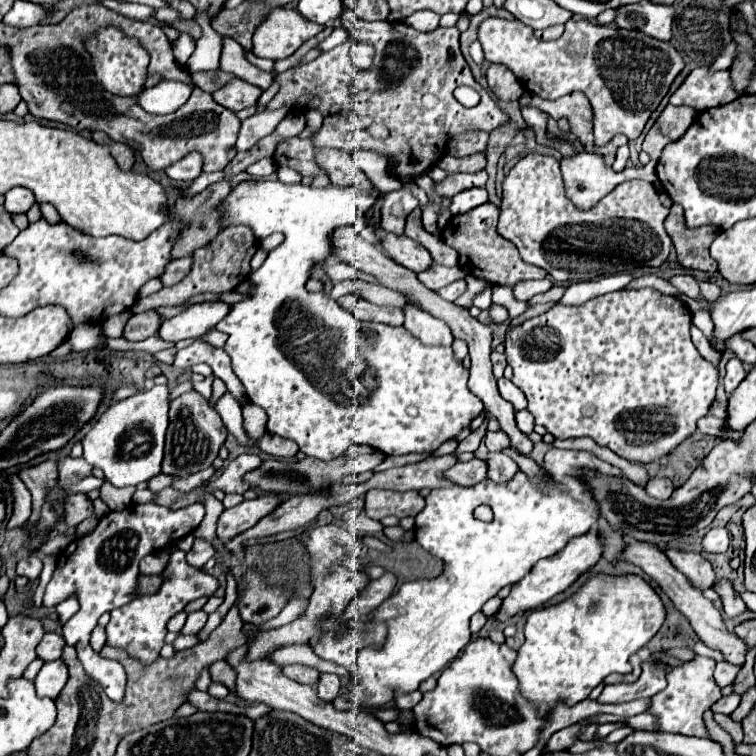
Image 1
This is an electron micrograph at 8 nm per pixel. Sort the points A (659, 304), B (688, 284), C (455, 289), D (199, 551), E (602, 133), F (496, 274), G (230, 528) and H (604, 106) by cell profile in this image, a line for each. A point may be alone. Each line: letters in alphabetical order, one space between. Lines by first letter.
A
B
C
D
E H
F
G

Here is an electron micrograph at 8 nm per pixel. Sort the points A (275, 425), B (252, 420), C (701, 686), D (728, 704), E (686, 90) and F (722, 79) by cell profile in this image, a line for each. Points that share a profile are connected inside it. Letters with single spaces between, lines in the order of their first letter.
A
B
C
D
E F

